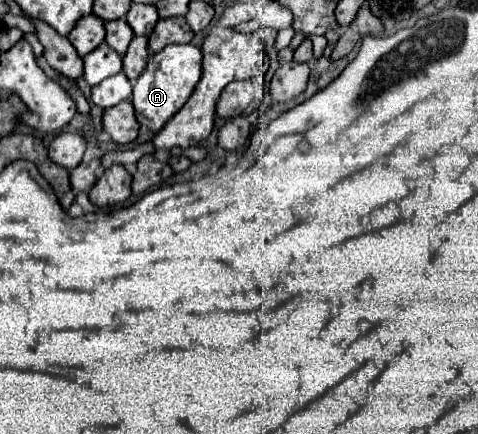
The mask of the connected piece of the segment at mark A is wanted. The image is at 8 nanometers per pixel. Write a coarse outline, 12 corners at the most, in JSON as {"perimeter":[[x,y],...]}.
{"perimeter":[[168,45],[134,85],[136,119],[158,133],[202,77],[200,45]]}

